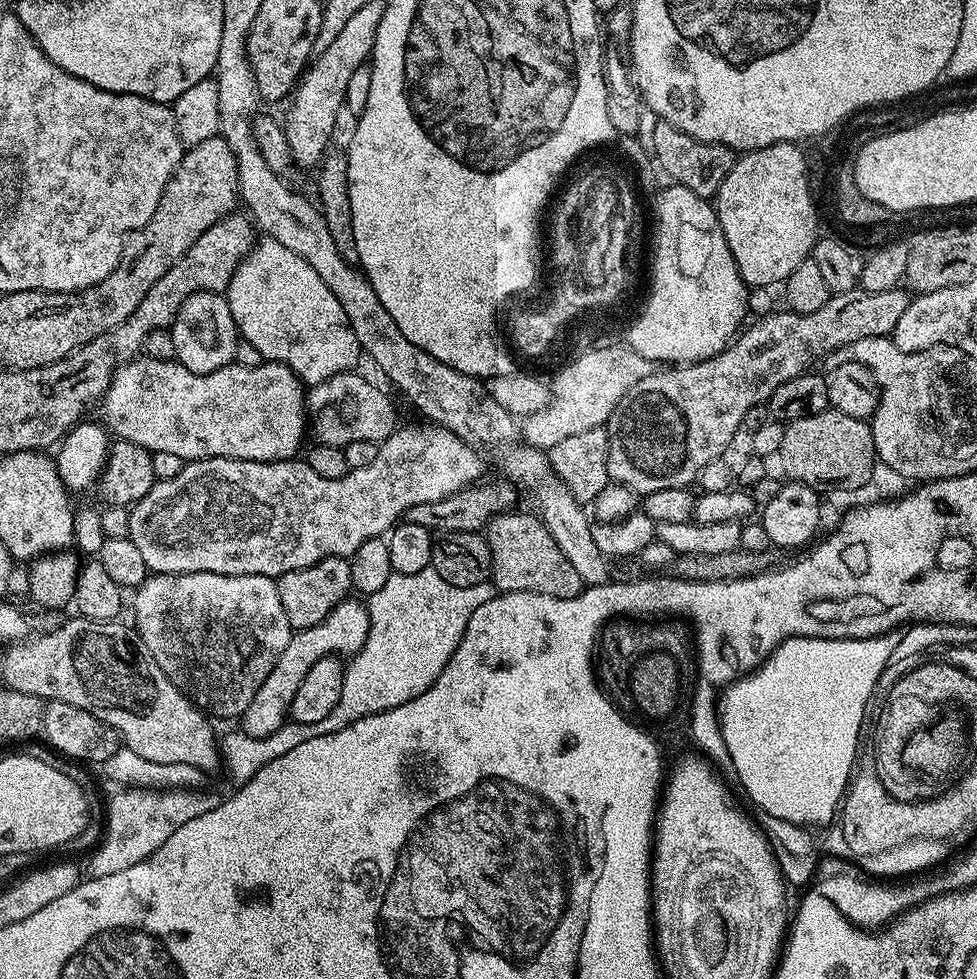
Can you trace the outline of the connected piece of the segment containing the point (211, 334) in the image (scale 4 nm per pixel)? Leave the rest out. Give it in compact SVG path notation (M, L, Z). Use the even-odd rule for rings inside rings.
M204 289L192 294L179 308L169 332L174 340L176 362L186 366L191 373L213 373L236 359L239 332L223 293Z

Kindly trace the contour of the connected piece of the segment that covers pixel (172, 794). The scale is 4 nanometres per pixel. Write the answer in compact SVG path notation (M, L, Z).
M124 788L108 804L108 825L104 828L104 841L100 844L100 849L93 854L86 864L87 875L91 878L106 878L110 874L119 874L130 866L138 866L146 858L154 854L178 830L178 826L186 826L186 822L191 822L193 818L202 818L202 814L207 814L209 810L214 810L220 805L221 797L215 796L212 792L204 792L195 788Z

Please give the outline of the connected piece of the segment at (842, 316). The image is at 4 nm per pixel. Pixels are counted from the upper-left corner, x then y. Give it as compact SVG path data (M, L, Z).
M857 286L851 292L833 294L826 306L822 306L822 310L814 310L814 314L783 310L772 312L752 325L749 323L723 352L708 360L653 370L624 395L608 419L609 481L644 498L654 491L686 489L687 484L699 478L700 471L707 464L714 463L731 446L736 431L741 431L750 406L765 403L768 396L782 386L782 382L790 382L790 378L809 371L815 360L823 361L828 353L845 348L850 342L858 342L858 338L891 336L898 326L898 318L906 314L909 299L909 293L903 287L892 288L888 292L865 292Z

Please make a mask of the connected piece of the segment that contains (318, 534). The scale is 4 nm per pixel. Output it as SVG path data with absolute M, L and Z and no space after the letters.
M420 422L417 428L397 427L390 438L382 441L378 458L374 458L370 466L351 469L342 478L333 480L318 478L300 458L270 462L230 458L189 460L172 478L157 479L156 485L137 504L131 505L127 537L138 546L152 574L209 572L275 578L290 570L314 566L314 562L322 558L351 558L362 542L375 536L383 537L408 513L410 506L438 502L438 498L473 487L484 472L484 460L479 454L473 445L462 442L462 438L450 430L431 422Z

